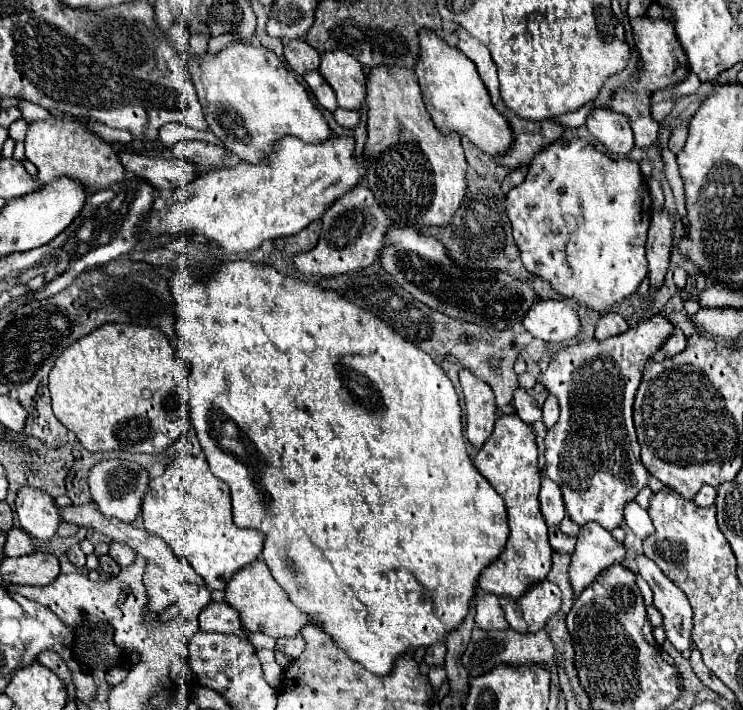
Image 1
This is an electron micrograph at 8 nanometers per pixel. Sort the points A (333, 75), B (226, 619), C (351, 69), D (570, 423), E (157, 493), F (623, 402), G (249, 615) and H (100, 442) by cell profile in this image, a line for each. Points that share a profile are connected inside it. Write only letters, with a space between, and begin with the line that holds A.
A C
B
D F
E
G
H

